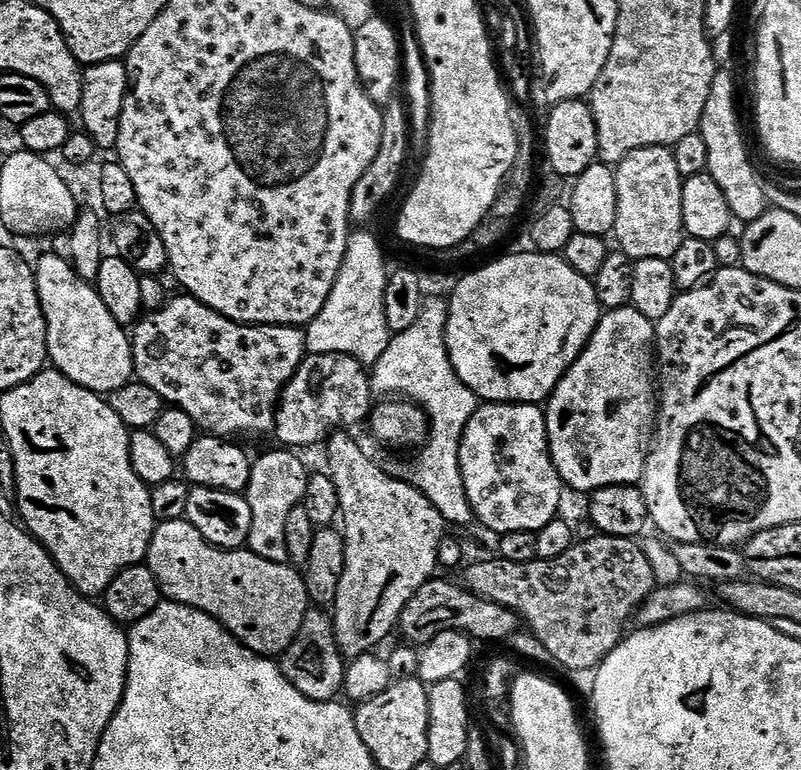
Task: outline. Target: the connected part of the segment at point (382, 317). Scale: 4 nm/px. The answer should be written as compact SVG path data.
M358 228L349 235L347 256L331 297L318 318L305 329L311 355L352 356L366 366L373 366L390 344L392 331L386 303L390 272L386 270L386 256L379 240L366 230Z

